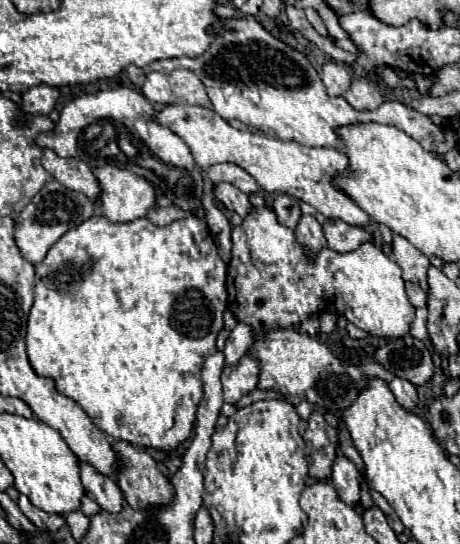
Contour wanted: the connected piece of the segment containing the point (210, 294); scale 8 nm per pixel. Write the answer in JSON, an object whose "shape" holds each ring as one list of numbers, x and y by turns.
{"shape":[[94,215,82,221,78,227,66,231,48,251,42,263,36,265,36,289,34,289,34,305,28,315,28,333,26,333,26,349,28,359,34,371,42,377,52,377,56,381,56,389,80,403,86,415,112,439,122,439,140,447,154,449,174,449,182,441,186,441,192,433,196,409,202,399,202,377,200,369,204,357,216,351,216,337,222,331,222,313,226,309,226,263,220,259,218,249,214,245,212,235,208,233,208,225,204,219,196,215,188,215,178,219,166,227,152,225,146,217,128,223,112,223,104,215]]}

